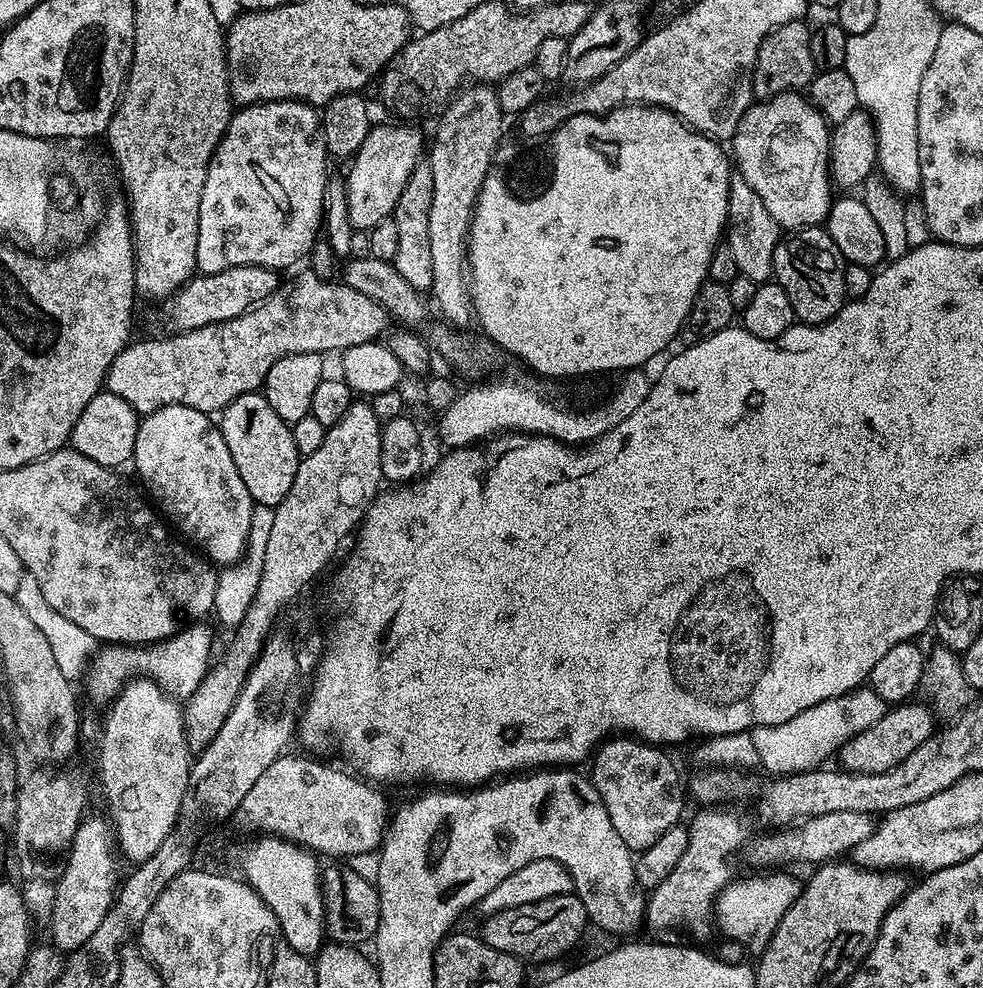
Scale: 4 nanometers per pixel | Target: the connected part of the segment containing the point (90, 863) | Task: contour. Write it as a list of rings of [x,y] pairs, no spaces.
[[[96,816],[89,820],[88,817],[81,819],[72,839],[72,846],[66,853],[66,863],[56,887],[52,918],[46,925],[47,931],[52,931],[50,943],[57,953],[71,954],[78,951],[86,938],[90,938],[90,934],[94,934],[94,930],[102,926],[102,918],[106,918],[115,901],[118,891],[118,848],[114,843],[113,829],[105,824]]]

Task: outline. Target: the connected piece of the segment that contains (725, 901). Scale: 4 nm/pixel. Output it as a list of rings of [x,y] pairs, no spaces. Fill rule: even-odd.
[[[784,872],[742,880],[733,879],[716,897],[715,923],[727,939],[736,940],[745,945],[749,953],[759,954],[768,945],[769,938],[773,936],[774,930],[785,917],[786,911],[800,897],[802,888],[801,880]]]

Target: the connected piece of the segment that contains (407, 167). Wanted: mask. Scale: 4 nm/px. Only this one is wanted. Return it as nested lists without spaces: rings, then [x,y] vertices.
[[[377,123],[366,134],[366,142],[362,142],[362,146],[356,151],[355,156],[351,157],[352,169],[349,170],[348,176],[346,175],[346,183],[348,186],[348,217],[353,229],[370,230],[374,226],[378,226],[378,222],[391,217],[410,174],[414,171],[416,165],[421,163],[422,157],[425,155],[426,138],[424,142],[423,134],[418,129],[411,128],[408,125],[411,123],[400,123],[404,124]]]

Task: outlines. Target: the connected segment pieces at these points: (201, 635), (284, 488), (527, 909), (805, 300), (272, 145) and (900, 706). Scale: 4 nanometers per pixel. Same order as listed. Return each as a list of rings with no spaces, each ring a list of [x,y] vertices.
[[[204,622],[189,623],[173,636],[154,644],[109,644],[101,647],[87,661],[82,676],[89,698],[96,704],[111,705],[128,681],[143,678],[153,680],[166,695],[177,701],[186,701],[198,689],[210,667],[212,632],[206,625]]]
[[[254,391],[230,402],[219,417],[218,427],[230,450],[230,458],[234,458],[234,466],[238,466],[238,474],[242,474],[242,482],[246,482],[246,490],[250,490],[253,501],[265,504],[267,508],[277,508],[282,498],[290,494],[294,474],[298,474],[302,459],[298,446],[294,446],[290,425],[274,414],[274,406],[270,406],[263,394]]]
[[[567,892],[561,896],[547,896],[540,902],[530,902],[526,906],[514,906],[501,912],[494,912],[483,917],[484,925],[478,929],[481,940],[485,940],[494,950],[502,950],[511,956],[517,956],[521,962],[528,960],[556,960],[564,956],[584,936],[584,931],[590,928],[590,917],[586,906],[580,897]]]
[[[827,227],[801,228],[787,233],[774,250],[775,283],[786,290],[786,298],[790,298],[790,306],[794,306],[797,321],[806,324],[825,324],[834,318],[846,303],[844,290],[844,255],[834,246],[834,238],[830,238]]]
[[[265,100],[258,104],[250,104],[233,111],[232,121],[229,122],[224,137],[220,140],[216,152],[212,155],[212,161],[206,174],[206,186],[202,186],[202,206],[198,214],[198,254],[196,255],[197,273],[213,276],[227,268],[234,266],[262,266],[273,270],[288,268],[296,264],[300,259],[307,257],[317,242],[322,232],[324,223],[324,195],[330,179],[328,173],[330,157],[328,148],[324,144],[322,131],[322,116],[311,104],[305,104],[303,100]]]
[[[913,702],[897,703],[889,707],[886,715],[878,718],[872,727],[862,730],[854,738],[850,738],[840,747],[838,759],[841,760],[845,772],[885,772],[898,762],[910,758],[922,742],[926,742],[937,731],[933,709],[927,703],[912,704]]]

